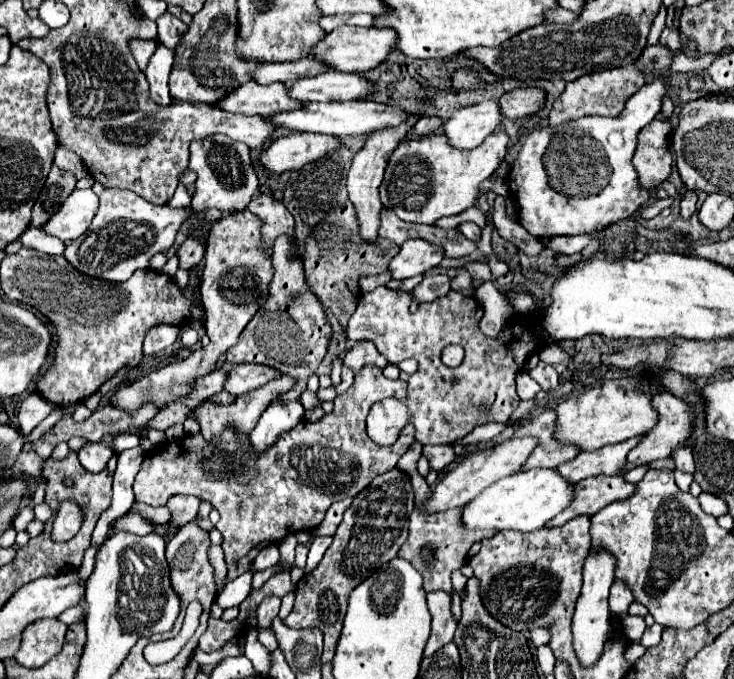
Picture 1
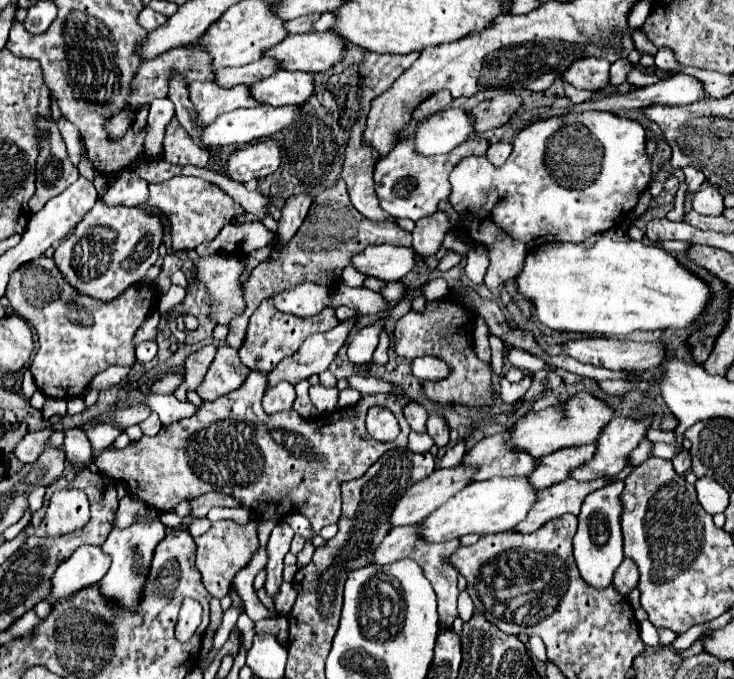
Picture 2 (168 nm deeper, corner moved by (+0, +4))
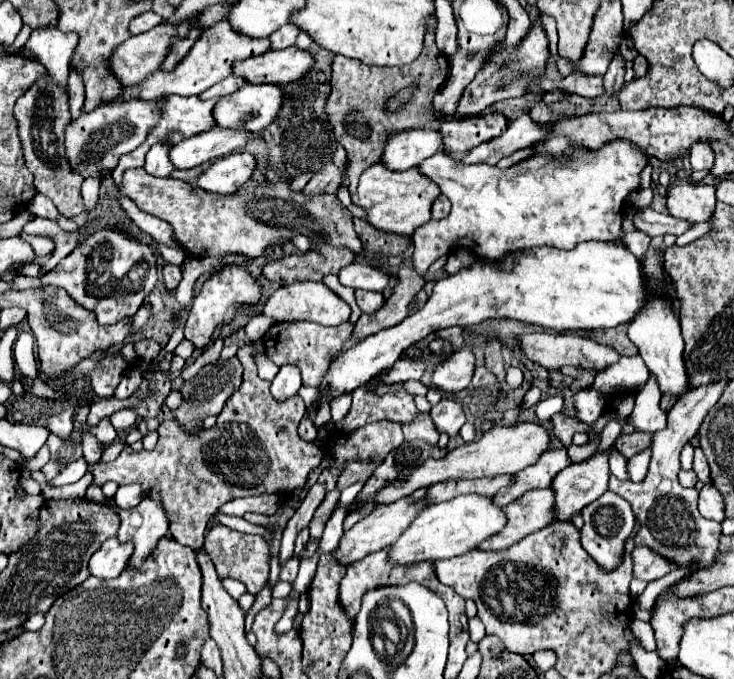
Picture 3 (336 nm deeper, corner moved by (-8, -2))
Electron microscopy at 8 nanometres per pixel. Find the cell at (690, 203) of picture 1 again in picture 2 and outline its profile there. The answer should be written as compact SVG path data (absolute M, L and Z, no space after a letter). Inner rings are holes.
M686 166L682 172L684 172L684 176L686 176L686 184L688 184L686 194L694 194L694 192L696 192L696 190L700 190L700 188L702 188L702 184L706 182L704 174L702 174L700 170L692 168L692 166Z

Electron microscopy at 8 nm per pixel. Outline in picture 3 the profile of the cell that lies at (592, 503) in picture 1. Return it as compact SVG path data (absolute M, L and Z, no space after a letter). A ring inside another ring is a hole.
M532 490L514 500L512 504L504 506L502 512L506 514L506 526L490 536L488 540L480 542L480 550L504 550L514 542L522 540L534 530L548 526L548 508L552 506L552 494L548 490Z

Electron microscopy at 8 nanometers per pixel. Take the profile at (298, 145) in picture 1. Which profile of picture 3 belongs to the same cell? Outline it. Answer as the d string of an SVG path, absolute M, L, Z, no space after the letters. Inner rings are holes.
M232 152L230 156L216 160L208 170L204 170L196 178L194 186L212 194L232 194L246 180L250 180L254 170L256 170L256 160L252 154Z

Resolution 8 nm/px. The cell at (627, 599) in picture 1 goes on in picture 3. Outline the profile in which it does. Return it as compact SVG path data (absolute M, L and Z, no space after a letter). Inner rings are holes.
M638 546L632 552L632 560L634 560L634 578L652 582L658 580L662 576L666 576L668 572L678 570L678 564L660 556L658 552L646 548L646 546Z

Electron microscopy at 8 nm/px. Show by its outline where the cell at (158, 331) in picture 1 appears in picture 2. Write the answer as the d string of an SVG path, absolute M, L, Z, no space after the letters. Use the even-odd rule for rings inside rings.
M158 336L152 340L144 340L136 346L136 358L138 362L150 362L158 352Z

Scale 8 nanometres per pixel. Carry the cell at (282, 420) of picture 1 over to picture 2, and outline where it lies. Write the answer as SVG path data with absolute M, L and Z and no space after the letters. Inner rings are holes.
M280 382L280 386L276 386L264 394L262 406L264 406L266 414L276 414L282 410L292 410L294 400L296 400L294 386L288 382Z

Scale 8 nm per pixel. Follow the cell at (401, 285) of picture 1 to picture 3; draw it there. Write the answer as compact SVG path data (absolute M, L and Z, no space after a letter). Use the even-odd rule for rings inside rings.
M356 290L356 302L362 312L376 312L380 304L384 304L384 296L380 292L368 292L368 290Z

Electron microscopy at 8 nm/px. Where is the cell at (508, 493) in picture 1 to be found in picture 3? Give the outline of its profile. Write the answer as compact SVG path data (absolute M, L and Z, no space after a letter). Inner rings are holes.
M456 496L448 502L426 506L418 512L416 520L400 534L400 538L390 546L388 562L398 566L410 566L418 562L436 562L448 560L460 554L470 552L488 536L500 532L504 528L504 512L500 506L492 504L492 498L486 496Z

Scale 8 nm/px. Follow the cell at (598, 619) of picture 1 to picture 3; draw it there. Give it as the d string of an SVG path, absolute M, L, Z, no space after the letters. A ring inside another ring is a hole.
M608 490L598 500L582 508L582 518L584 518L584 526L582 526L580 536L582 536L584 550L606 570L616 568L616 564L620 564L620 558L624 554L626 538L634 528L634 512L630 504L616 492Z

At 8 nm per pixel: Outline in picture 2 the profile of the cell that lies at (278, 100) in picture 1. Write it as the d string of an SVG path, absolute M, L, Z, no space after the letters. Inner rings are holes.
M192 82L188 86L188 94L198 112L200 124L214 122L220 114L232 112L236 108L260 106L260 102L252 96L250 86L224 88L216 82Z

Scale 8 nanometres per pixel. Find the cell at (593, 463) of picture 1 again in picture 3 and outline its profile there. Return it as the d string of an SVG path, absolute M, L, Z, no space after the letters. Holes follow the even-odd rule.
M552 448L552 450L544 452L536 464L516 472L510 486L496 492L492 496L492 500L496 506L504 506L504 504L510 504L512 500L520 498L528 490L548 488L548 484L552 484L556 472L564 470L566 466L570 466L570 458L568 458L566 450L564 448Z

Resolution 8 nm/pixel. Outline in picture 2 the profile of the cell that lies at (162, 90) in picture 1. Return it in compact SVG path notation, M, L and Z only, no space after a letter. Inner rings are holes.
M158 98L150 104L150 114L148 114L148 138L146 138L146 150L148 158L156 160L160 158L160 146L162 146L162 136L164 128L168 122L174 118L174 104L168 98Z

